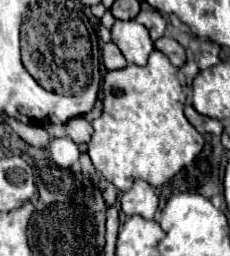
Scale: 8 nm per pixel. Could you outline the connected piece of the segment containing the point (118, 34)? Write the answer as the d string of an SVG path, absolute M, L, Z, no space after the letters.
M116 19L116 23L112 25L112 41L118 45L126 61L134 65L144 65L148 61L148 55L154 51L154 43L148 35L148 29L134 19Z

